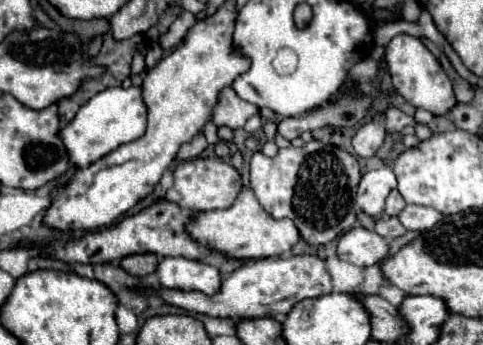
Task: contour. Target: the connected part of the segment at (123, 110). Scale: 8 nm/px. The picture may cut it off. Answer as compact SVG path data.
M140 86L106 88L106 90L98 92L78 110L76 118L60 132L60 136L66 144L66 150L70 152L70 160L78 168L86 168L92 162L96 162L102 156L116 150L118 146L140 138L146 130L146 110L148 108L142 100Z

